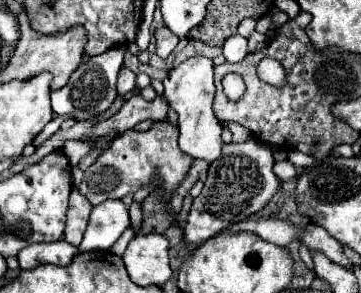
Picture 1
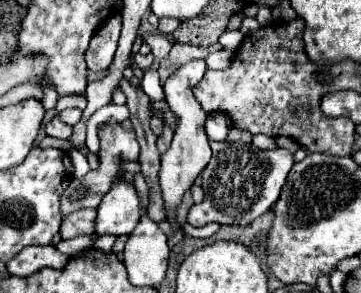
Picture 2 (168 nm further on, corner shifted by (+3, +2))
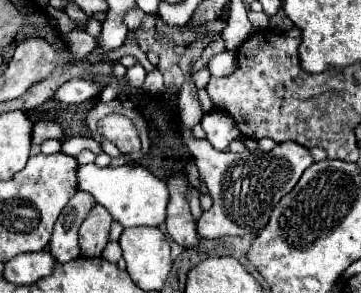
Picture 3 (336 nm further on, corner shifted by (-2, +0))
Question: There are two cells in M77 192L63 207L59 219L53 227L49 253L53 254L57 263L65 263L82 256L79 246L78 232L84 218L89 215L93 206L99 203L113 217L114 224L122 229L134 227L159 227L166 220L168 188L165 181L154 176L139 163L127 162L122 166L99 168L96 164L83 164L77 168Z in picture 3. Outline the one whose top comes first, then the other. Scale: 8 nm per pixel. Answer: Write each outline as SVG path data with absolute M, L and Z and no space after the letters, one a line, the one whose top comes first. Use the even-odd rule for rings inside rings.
M127 162L122 166L107 168L99 168L93 163L83 164L77 168L77 182L77 189L92 194L96 202L108 210L114 224L122 229L159 227L166 220L167 185L139 163Z
M77 190L63 207L53 227L51 242L48 246L49 253L53 254L57 263L69 262L82 256L78 237L79 228L96 204L98 202L92 194Z

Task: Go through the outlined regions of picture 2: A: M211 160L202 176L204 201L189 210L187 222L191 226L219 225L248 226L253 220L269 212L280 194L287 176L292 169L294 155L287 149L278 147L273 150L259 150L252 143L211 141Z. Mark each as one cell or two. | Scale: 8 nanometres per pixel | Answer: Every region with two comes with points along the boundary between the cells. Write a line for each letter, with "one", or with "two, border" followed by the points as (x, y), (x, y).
A: one

